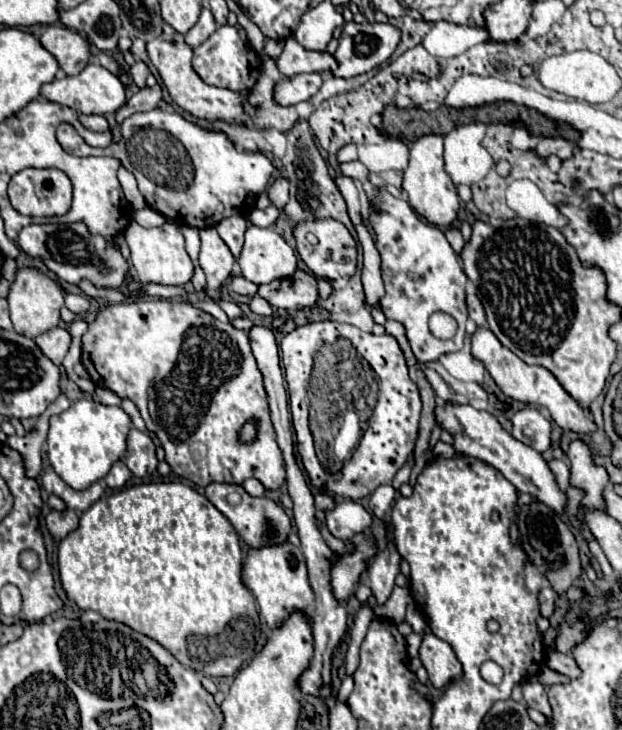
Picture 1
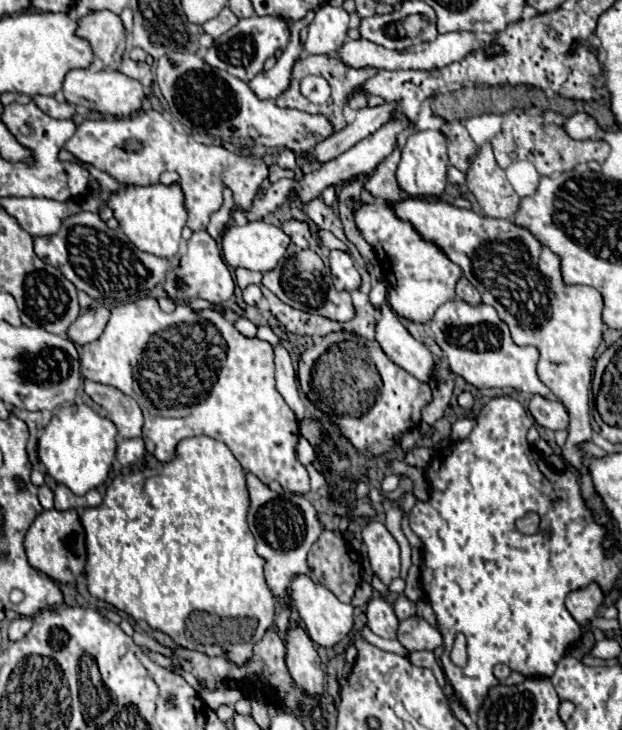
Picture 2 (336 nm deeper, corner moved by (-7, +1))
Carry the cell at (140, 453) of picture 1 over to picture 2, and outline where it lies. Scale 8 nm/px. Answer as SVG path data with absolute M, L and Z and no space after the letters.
M84 379L84 391L92 397L94 403L110 413L110 419L118 427L120 439L134 439L142 435L142 411L132 397L124 395L116 387L102 385L90 379Z

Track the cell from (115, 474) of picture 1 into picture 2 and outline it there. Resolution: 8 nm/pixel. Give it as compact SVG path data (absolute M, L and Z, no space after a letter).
M124 439L118 443L118 451L116 451L116 459L120 461L120 465L128 467L132 463L136 463L138 459L142 459L146 453L144 449L144 441L138 439Z

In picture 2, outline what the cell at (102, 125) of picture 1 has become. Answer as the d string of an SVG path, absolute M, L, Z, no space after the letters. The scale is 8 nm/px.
M34 97L36 105L40 105L40 109L44 113L48 113L54 119L72 119L76 115L74 105L70 103L58 103L54 97Z

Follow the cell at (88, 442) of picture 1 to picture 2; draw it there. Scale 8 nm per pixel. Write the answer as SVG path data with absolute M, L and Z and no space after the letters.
M66 405L56 409L52 421L44 429L38 443L38 457L52 479L64 483L72 493L84 495L106 481L116 457L116 447L118 429L110 419L98 415L88 405Z

